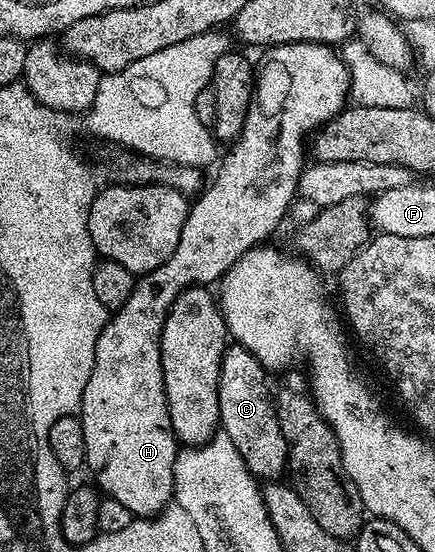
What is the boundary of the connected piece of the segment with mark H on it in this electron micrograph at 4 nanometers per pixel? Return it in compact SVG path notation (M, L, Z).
M286 43L270 48L264 55L267 56L263 64L257 67L255 91L251 95L245 125L238 139L228 146L231 148L223 164L222 159L218 164L220 167L215 180L212 183L210 180L188 206L177 249L173 249L170 259L157 265L157 269L142 272L136 278L133 293L129 293L119 310L108 318L107 324L101 329L101 337L97 337L93 373L89 377L89 385L85 385L77 412L85 429L85 467L91 470L95 478L94 486L106 498L121 501L132 517L159 514L172 502L175 493L173 465L181 447L171 428L159 352L165 317L173 301L177 301L186 287L218 284L245 252L260 246L266 240L263 238L273 234L279 222L288 218L291 205L297 198L299 178L303 175L303 151L305 155L309 133L318 131L349 103L351 72L334 46L325 43Z

